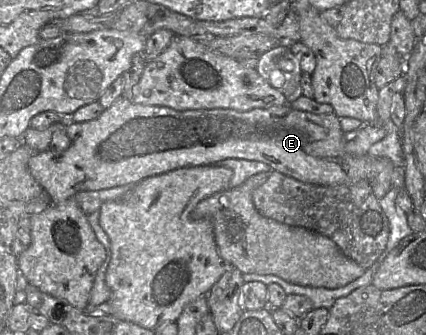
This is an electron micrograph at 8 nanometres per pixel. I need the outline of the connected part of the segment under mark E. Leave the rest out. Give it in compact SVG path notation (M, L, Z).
M119 97L109 108L105 109L101 115L95 120L84 123L70 123L65 125L65 132L71 140L70 147L62 154L55 154L51 151L43 151L34 154L28 163L30 173L34 179L42 186L53 204L61 204L83 191L99 191L111 189L124 185L135 185L136 183L147 179L149 177L166 174L168 172L195 166L210 166L215 165L219 161L225 159L243 159L249 161L257 161L267 165L272 171L276 171L283 175L294 178L298 181L320 185L333 186L341 184L353 184L361 180L370 182L380 171L380 161L376 157L369 155L353 156L345 151L344 147L344 133L341 129L340 118L336 114L313 114L310 112L294 110L289 104L283 106L273 106L269 108L257 108L248 111L236 111L232 109L211 109L211 110L186 110L177 111L172 108L163 106L142 106L134 104L126 98Z

